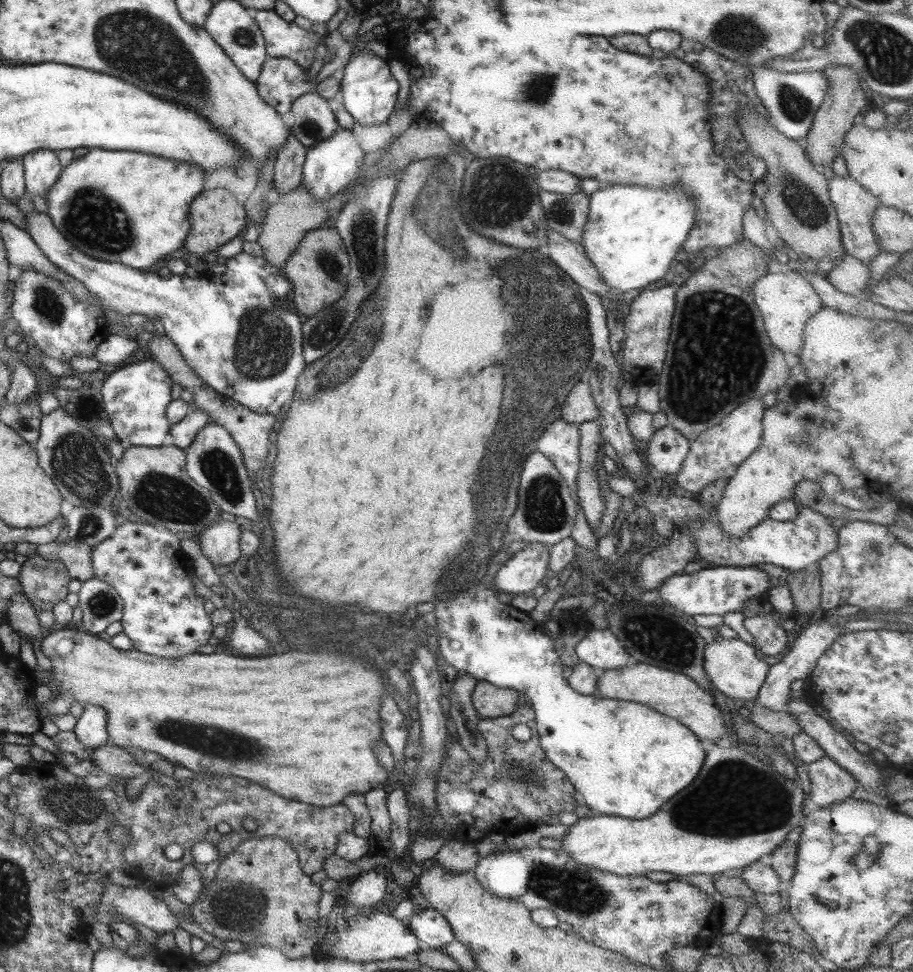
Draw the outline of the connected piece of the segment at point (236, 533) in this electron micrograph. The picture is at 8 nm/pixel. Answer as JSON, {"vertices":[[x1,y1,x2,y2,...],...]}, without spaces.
{"vertices":[[215,520,200,537,197,546,201,555,206,556,212,566,228,565,241,556,239,550,241,528,238,525]]}

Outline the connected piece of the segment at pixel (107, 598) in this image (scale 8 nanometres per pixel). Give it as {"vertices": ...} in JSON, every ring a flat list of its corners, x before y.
{"vertices":[[95,577,81,584,77,597,79,597,78,607,82,612,82,621,79,628,87,633,97,635,103,632,108,624,117,622,122,617,124,606,117,592,109,584,101,582,101,580,97,580]]}

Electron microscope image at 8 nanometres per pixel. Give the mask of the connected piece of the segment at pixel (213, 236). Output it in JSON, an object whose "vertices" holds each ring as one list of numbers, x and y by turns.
{"vertices":[[221,188,201,192,195,198,195,202,191,202,191,206,189,206,189,220,191,220,191,230,189,230,183,246,187,248,187,252,197,254,197,256,214,252,219,246,223,246,225,242,235,238,249,222,244,205,237,203,235,197,228,190,221,190]]}

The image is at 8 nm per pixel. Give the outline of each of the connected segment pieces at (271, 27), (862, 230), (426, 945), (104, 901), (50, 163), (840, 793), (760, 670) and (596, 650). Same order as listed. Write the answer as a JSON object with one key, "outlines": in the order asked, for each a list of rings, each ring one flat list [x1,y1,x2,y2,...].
{"outlines":[[[273,10,256,11,254,16,255,24,261,31,264,39,266,56,269,58,285,58,291,60,303,71,307,72,313,60,315,60,315,49,322,42,318,39,311,29,303,29,295,25,293,21,285,22]],[[837,170,834,178,828,181,828,195,836,210,836,219,840,230,840,244,847,256,860,260,864,265,870,264,871,260,880,252,880,246,872,229,872,216,878,207,878,200,856,181]],[[423,908,420,912,413,913,408,929,418,940,419,951,427,949,441,950,444,944,454,939,449,923,439,912,431,908]],[[106,877,99,881,103,886,101,904,107,912,113,911,131,920,131,923,142,924,156,934,171,932,177,928,178,921,168,906,151,893,149,886,136,884,133,887,121,888]],[[42,149,21,157,23,161,24,190,30,196,46,198,46,193,61,175,61,166,53,150]],[[825,755,818,758,815,762,807,764,806,768,806,773,810,780,809,799,814,808,818,806,821,809,825,809,830,804,845,800,857,788,858,782,856,778]],[[739,637,716,639,705,643,703,647,703,669,706,676,721,694,744,706,753,702,759,687,763,684,769,666,755,656,753,645,745,643]],[[590,628,574,647,577,659,598,672,633,664,621,643,608,629]]]}

